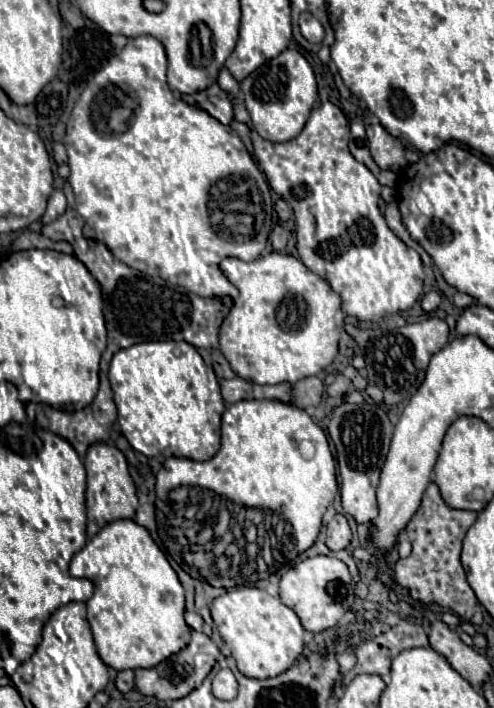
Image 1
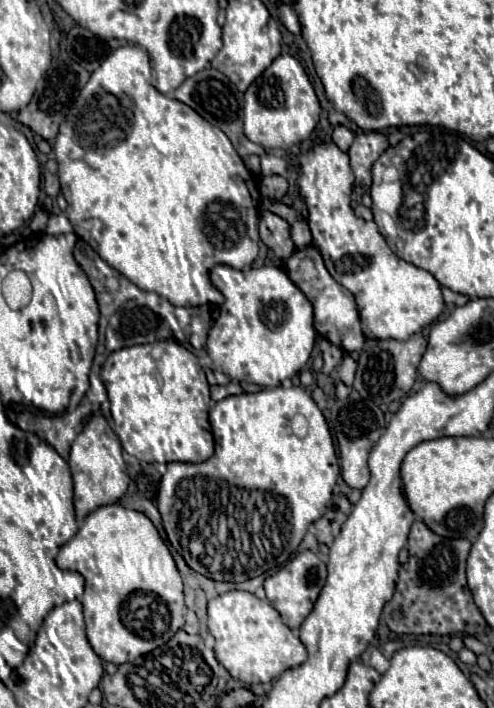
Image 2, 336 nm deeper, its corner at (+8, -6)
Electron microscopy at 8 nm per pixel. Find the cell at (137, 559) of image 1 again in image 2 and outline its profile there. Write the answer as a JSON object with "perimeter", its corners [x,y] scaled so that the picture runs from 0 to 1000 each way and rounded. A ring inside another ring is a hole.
{"perimeter":[[[239,710],[198,716],[186,727],[174,730],[162,750],[130,773],[121,773],[113,798],[121,804],[158,806],[174,818],[174,835],[166,843],[174,897],[190,922],[215,936],[247,939],[279,931],[283,925],[296,925],[300,919],[340,908],[340,903],[348,903],[348,897],[372,883],[368,866],[377,855],[356,795],[308,736],[279,722],[251,719]]]}

